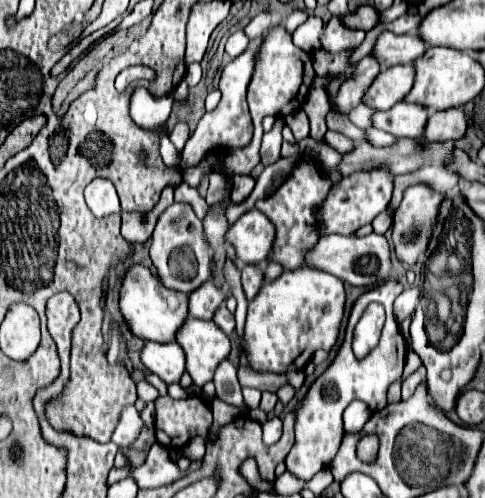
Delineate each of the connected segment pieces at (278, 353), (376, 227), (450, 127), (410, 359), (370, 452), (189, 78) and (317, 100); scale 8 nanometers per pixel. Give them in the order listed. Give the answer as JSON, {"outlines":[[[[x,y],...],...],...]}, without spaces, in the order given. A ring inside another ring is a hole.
{"outlines":[[[[316,268],[284,270],[280,278],[264,284],[248,304],[244,340],[252,370],[278,374],[302,370],[316,350],[332,350],[338,342],[344,308],[346,290],[340,278]]],[[[387,209],[386,211],[380,213],[373,221],[372,227],[373,231],[377,234],[384,235],[393,224],[394,210]]],[[[448,108],[442,112],[434,112],[426,124],[428,140],[460,140],[468,130],[468,120],[464,108]]],[[[413,351],[409,352],[406,356],[406,362],[402,374],[403,382],[421,366],[423,366],[423,364],[419,356]]],[[[364,436],[358,444],[358,454],[362,460],[372,460],[374,454],[376,454],[376,448],[378,448],[378,438],[376,436]]],[[[192,63],[190,65],[187,65],[184,80],[189,87],[196,86],[200,82],[201,78],[202,78],[202,68],[200,63]]],[[[312,88],[310,94],[306,96],[306,102],[302,108],[310,120],[310,136],[316,140],[324,140],[324,134],[328,130],[326,114],[330,112],[326,90],[324,88]]]]}

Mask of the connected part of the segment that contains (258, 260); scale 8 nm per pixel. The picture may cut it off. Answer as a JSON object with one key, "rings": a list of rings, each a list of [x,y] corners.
{"rings":[[[246,212],[230,230],[228,240],[236,248],[236,258],[242,264],[268,264],[268,252],[272,252],[274,228],[272,222],[260,212]]]}

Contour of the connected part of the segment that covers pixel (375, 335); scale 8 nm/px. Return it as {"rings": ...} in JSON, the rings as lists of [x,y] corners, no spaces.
{"rings":[[[370,304],[354,330],[352,346],[358,360],[366,358],[378,346],[382,326],[384,326],[384,308],[380,304]]]}

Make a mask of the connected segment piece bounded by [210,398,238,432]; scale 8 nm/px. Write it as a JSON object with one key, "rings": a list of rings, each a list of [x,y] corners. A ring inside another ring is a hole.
{"rings":[[[214,400],[212,402],[212,414],[214,414],[214,422],[212,422],[212,432],[218,432],[224,424],[230,424],[236,416],[238,416],[238,410],[234,408],[234,406],[230,406],[230,404],[226,404],[226,402],[222,402],[222,400]]]}

